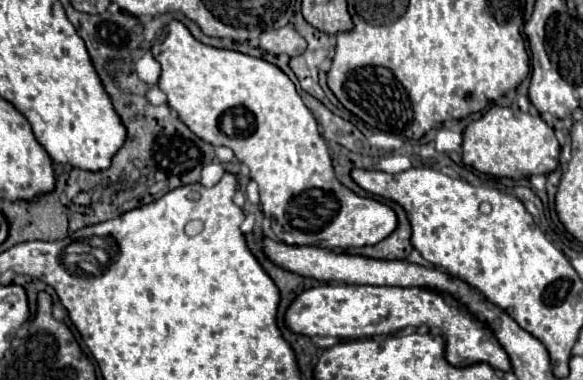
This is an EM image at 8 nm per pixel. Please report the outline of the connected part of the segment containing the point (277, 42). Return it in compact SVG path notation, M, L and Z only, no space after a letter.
M285 25L281 29L273 29L273 31L263 31L259 37L259 47L263 51L269 53L287 53L289 57L301 55L307 47L305 39L295 31L293 25Z

